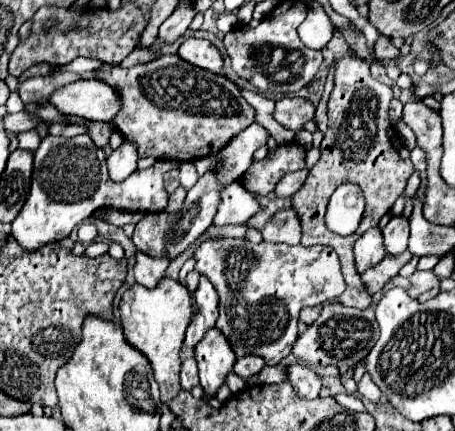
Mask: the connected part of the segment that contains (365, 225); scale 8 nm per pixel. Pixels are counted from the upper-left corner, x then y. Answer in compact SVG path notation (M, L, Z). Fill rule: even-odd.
M344 57L336 65L334 91L328 99L328 131L322 139L322 153L318 163L308 171L304 185L292 195L292 209L296 211L302 225L302 245L320 243L332 247L342 263L342 273L346 277L346 291L336 299L342 305L366 309L372 303L360 273L354 263L354 243L370 227L376 227L380 217L388 213L392 203L404 193L408 177L414 173L410 161L410 151L392 131L388 107L392 101L392 89L370 75L370 61L360 57ZM342 183L358 183L364 195L366 209L358 231L350 237L340 237L326 229L324 211L330 195Z

